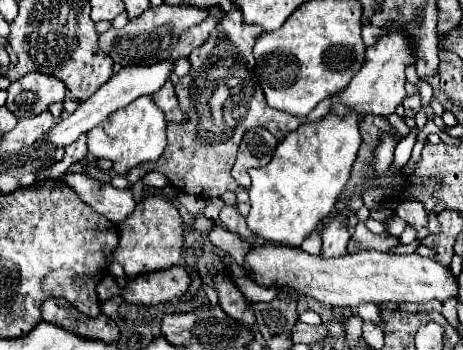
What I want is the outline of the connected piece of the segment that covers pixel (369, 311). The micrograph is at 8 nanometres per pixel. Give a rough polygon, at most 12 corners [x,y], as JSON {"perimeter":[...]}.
{"perimeter":[[359,304],[357,316],[363,322],[381,324],[375,304]]}

